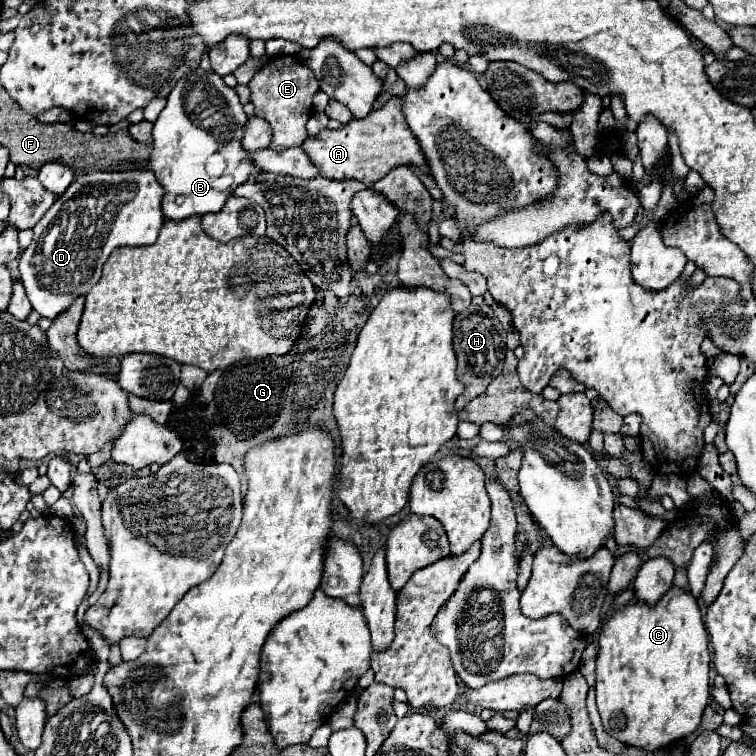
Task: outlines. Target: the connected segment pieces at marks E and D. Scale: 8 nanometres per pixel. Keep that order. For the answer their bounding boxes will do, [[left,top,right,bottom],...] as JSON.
[[248,55,318,151],[18,169,164,319]]

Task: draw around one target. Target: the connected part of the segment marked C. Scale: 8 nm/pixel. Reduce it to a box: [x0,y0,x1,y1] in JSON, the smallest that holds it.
[596,587,708,751]

